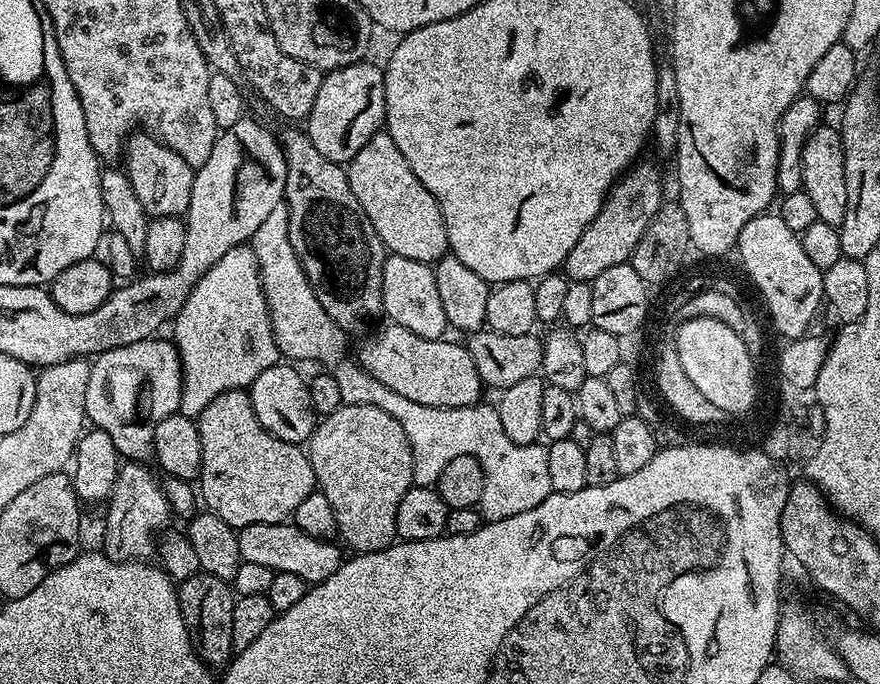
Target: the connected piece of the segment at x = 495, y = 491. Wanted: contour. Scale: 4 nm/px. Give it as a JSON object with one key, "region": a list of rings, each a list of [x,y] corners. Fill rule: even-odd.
{"region":[[[282,202],[270,210],[266,222],[262,222],[252,236],[250,247],[256,256],[262,290],[272,319],[272,333],[276,336],[281,357],[292,362],[317,360],[320,366],[336,364],[334,375],[338,390],[342,390],[342,404],[378,406],[378,410],[386,410],[386,414],[390,414],[390,418],[406,430],[412,451],[412,483],[415,487],[433,487],[442,474],[442,466],[446,466],[450,458],[473,456],[484,467],[486,486],[478,507],[485,521],[522,514],[522,510],[534,510],[538,502],[552,495],[549,463],[546,462],[547,447],[540,442],[512,442],[506,436],[506,430],[502,430],[502,422],[491,403],[481,402],[461,408],[422,406],[422,402],[410,402],[410,398],[394,394],[390,386],[382,386],[382,382],[360,367],[355,359],[344,360],[346,333],[334,323],[330,314],[326,314],[322,302],[318,302],[316,291],[306,278],[294,246],[290,244],[287,204]]]}

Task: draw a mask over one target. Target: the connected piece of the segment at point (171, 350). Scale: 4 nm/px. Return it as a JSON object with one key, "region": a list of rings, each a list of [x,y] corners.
{"region":[[[151,338],[106,350],[91,361],[90,382],[86,386],[86,417],[91,427],[106,430],[106,434],[114,438],[117,453],[132,462],[148,462],[153,459],[152,439],[156,424],[162,422],[162,418],[170,418],[180,412],[184,385],[180,355],[171,339],[158,339]]]}

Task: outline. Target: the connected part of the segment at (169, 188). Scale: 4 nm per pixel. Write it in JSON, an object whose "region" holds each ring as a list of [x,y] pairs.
{"region":[[[136,134],[129,139],[123,153],[123,167],[138,201],[145,208],[149,218],[157,216],[183,217],[190,206],[190,190],[194,186],[196,173],[184,158],[170,146],[151,134]]]}

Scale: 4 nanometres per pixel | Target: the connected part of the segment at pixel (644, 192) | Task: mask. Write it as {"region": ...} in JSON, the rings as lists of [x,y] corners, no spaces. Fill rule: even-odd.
{"region":[[[637,162],[616,181],[600,212],[586,226],[582,238],[574,242],[574,250],[563,262],[562,272],[572,282],[590,282],[598,278],[598,274],[610,270],[610,266],[629,263],[638,246],[642,242],[642,234],[646,234],[646,226],[654,222],[661,204],[666,196],[660,189],[660,172],[652,164]]]}

